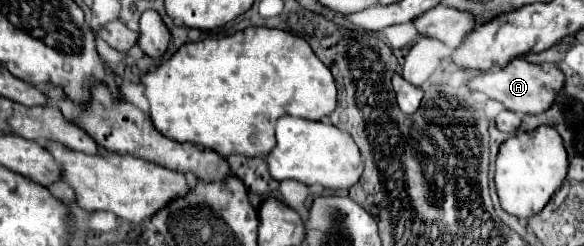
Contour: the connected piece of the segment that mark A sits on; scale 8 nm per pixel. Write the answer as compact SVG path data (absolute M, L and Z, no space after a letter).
M514 59L506 67L490 69L470 81L472 91L486 93L488 97L502 101L506 109L518 113L518 115L530 115L530 113L544 113L552 107L552 101L556 99L556 93L564 87L564 73L556 65L544 71L536 63L528 63L526 59Z

